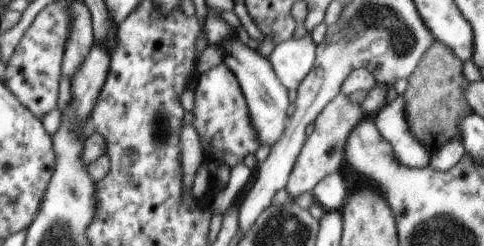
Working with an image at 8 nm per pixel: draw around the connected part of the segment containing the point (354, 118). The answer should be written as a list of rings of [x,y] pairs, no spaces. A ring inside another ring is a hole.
[[[341,91],[322,108],[317,118],[313,120],[312,128],[305,135],[301,152],[296,157],[288,174],[285,190],[286,194],[290,196],[290,200],[294,202],[298,196],[311,192],[325,176],[333,174],[340,168],[344,142],[348,142],[354,128],[360,124],[358,120],[362,118],[362,111],[362,108],[354,106],[348,100],[348,96],[342,94]]]

